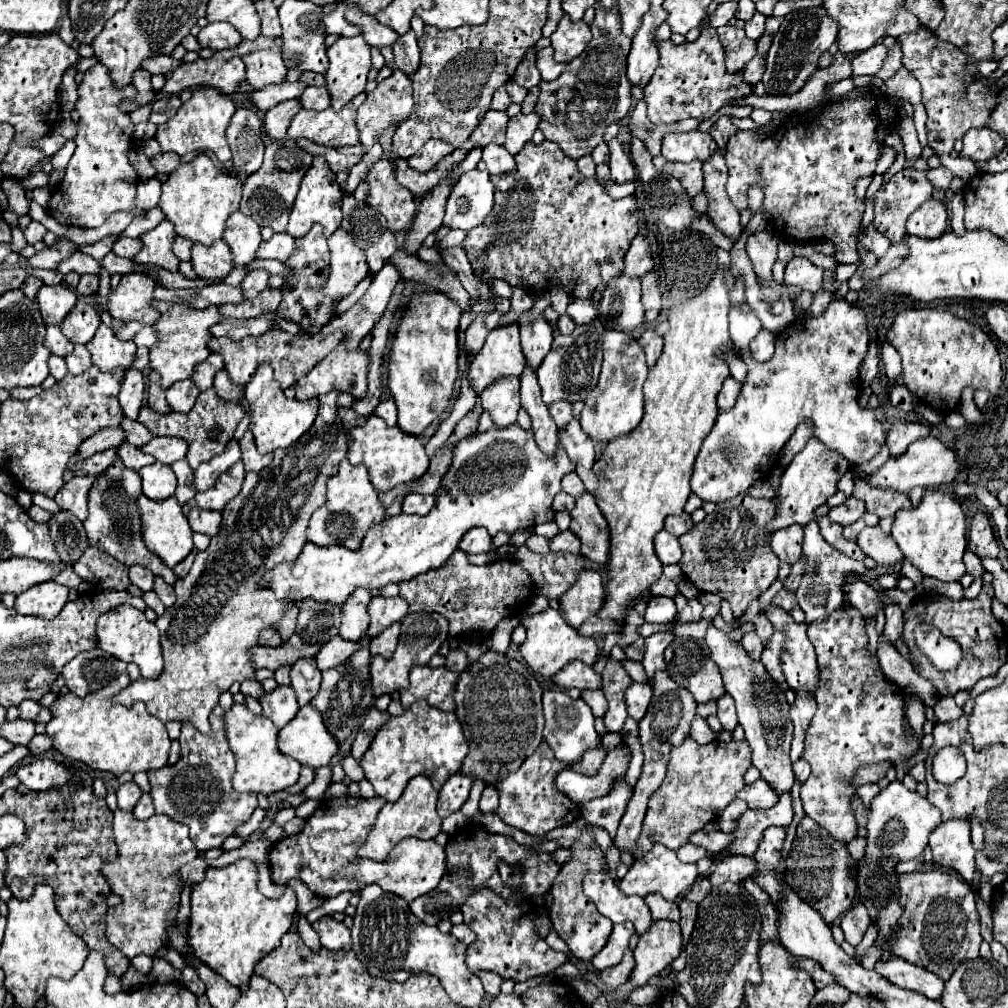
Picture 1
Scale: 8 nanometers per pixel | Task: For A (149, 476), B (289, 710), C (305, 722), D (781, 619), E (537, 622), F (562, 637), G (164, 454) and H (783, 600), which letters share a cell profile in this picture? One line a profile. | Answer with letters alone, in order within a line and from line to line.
A
B
C
D
E F
G
H

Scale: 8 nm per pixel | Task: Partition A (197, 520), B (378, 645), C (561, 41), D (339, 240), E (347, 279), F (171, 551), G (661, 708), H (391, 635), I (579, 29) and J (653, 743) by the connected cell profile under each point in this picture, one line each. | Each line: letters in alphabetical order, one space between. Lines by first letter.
A
B H
C I
D E
F
G J

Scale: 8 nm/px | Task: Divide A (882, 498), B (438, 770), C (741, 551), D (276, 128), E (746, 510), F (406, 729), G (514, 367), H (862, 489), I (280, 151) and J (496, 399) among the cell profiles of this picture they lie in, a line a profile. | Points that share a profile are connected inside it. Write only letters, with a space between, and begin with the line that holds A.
A H
B F
C E
D
G
I
J

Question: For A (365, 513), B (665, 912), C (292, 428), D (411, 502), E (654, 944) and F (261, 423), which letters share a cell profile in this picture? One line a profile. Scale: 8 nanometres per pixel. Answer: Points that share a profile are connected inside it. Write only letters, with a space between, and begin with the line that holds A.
A
B
C F
D
E

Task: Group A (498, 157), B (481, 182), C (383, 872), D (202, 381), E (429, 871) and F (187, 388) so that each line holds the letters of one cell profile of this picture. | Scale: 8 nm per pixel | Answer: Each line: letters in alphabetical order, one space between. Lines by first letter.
A
B
C E
D
F

